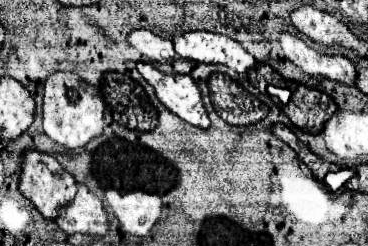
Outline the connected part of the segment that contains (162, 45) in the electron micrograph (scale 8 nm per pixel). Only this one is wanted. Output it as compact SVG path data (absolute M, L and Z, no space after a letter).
M135 29L135 31L131 31L129 43L137 51L147 55L151 61L157 61L157 63L167 63L167 61L171 61L175 57L173 41L165 39L165 37L159 37L157 33L153 33L149 29Z

